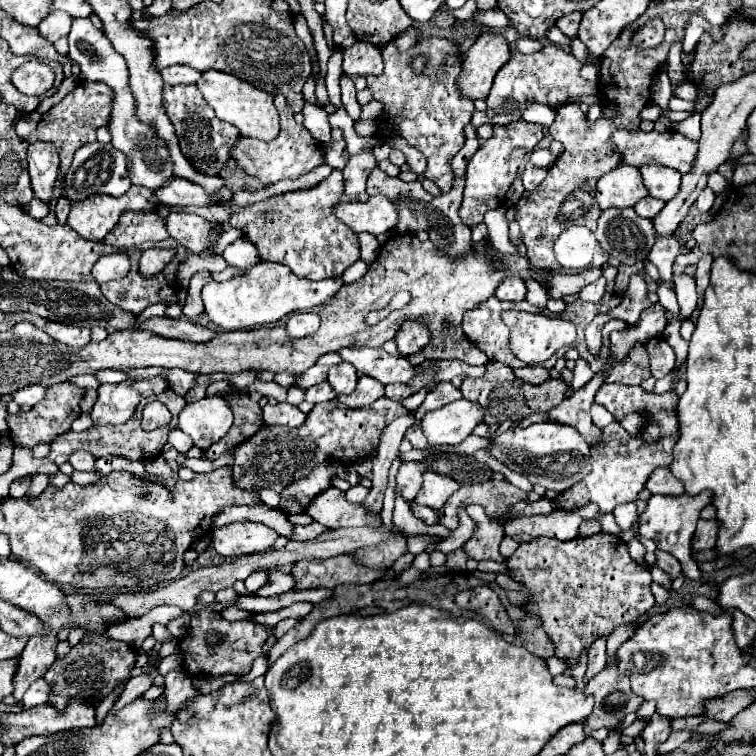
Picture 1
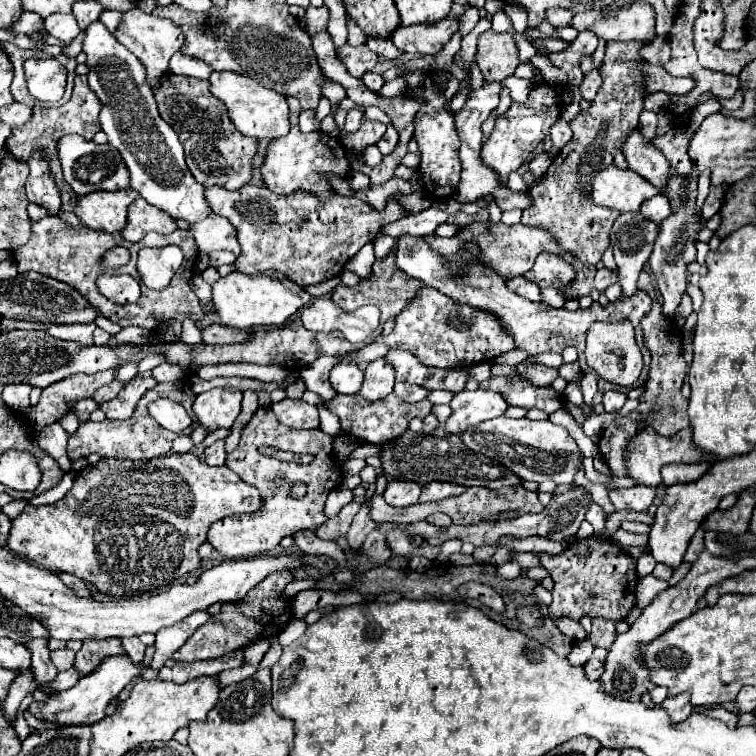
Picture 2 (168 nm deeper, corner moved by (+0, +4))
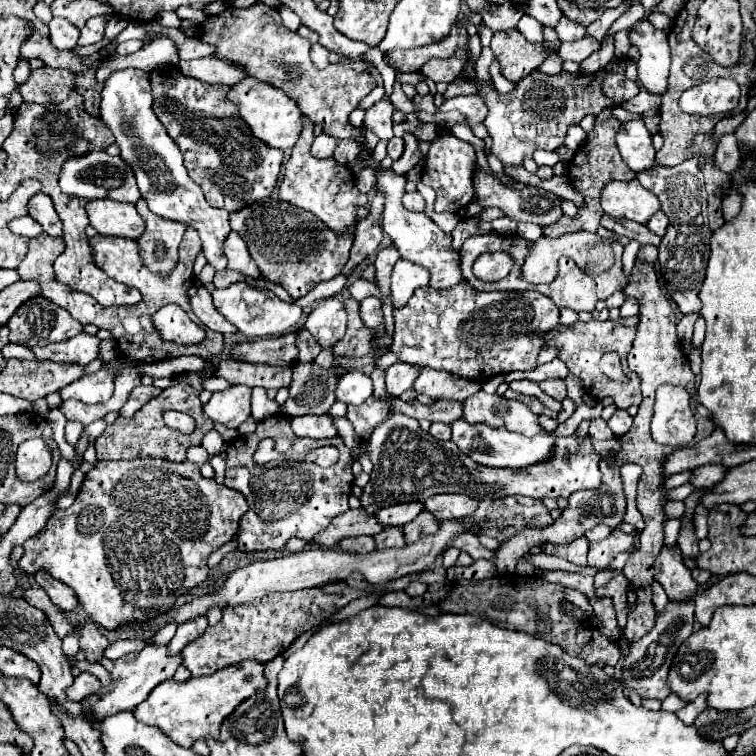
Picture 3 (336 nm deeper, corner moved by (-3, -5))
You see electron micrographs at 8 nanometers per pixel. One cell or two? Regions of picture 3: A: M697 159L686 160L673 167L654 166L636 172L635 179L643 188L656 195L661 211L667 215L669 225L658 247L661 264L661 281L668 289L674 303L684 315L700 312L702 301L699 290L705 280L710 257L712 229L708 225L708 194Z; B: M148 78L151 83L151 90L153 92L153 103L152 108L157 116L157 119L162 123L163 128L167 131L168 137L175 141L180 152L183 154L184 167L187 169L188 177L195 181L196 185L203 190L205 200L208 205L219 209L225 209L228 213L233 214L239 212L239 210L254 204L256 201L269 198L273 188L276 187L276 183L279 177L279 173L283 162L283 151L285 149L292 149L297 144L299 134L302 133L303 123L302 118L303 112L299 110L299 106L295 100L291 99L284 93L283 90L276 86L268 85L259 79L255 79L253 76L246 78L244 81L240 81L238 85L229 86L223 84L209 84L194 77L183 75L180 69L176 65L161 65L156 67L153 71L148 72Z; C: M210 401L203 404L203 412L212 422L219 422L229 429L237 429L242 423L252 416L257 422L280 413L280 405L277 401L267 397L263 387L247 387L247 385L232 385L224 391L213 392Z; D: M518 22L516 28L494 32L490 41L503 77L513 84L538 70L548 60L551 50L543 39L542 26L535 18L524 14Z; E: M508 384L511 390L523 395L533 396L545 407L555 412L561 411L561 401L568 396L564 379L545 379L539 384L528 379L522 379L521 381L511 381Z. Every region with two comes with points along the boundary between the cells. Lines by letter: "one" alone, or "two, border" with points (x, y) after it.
A: one
B: two, border (232, 86), (227, 97), (238, 107), (240, 117), (253, 134), (268, 145), (283, 150)
C: two, border (251, 388), (250, 402), (251, 415)
D: two, border (516, 27), (529, 41), (543, 40)
E: two, border (538, 384), (546, 394), (560, 402)

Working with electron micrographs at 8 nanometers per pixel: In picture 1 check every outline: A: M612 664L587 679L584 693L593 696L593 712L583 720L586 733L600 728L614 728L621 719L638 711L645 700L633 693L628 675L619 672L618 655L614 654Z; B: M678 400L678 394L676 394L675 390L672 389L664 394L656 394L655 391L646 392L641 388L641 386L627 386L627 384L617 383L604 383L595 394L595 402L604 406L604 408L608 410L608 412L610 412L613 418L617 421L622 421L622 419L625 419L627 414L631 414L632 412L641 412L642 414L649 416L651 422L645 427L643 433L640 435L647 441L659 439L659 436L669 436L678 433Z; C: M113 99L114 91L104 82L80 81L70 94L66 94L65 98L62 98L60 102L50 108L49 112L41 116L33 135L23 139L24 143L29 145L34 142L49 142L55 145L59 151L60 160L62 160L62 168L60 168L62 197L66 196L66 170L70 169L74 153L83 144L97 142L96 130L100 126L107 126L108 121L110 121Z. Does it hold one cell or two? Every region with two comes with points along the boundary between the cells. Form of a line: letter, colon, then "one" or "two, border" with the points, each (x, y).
A: one
B: one
C: one

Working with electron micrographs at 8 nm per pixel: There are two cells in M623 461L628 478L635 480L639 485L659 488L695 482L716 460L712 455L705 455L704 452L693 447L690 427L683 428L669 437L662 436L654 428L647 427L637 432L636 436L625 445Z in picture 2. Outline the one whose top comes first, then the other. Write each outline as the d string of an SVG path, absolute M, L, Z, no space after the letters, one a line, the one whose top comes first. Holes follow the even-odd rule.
M647 427L637 432L636 436L633 436L625 445L623 461L628 478L635 480L639 485L659 488L662 486L661 469L666 464L699 462L713 464L716 460L712 455L705 455L704 452L693 447L692 430L690 427L683 428L677 434L669 437L662 436L654 428Z
M707 462L690 464L666 464L661 469L662 486L668 487L674 484L695 482L699 480L710 468Z

